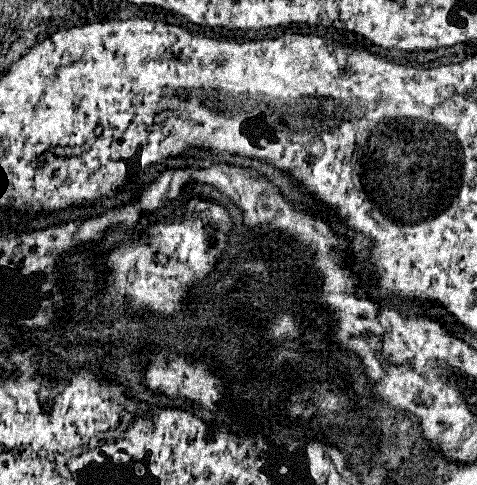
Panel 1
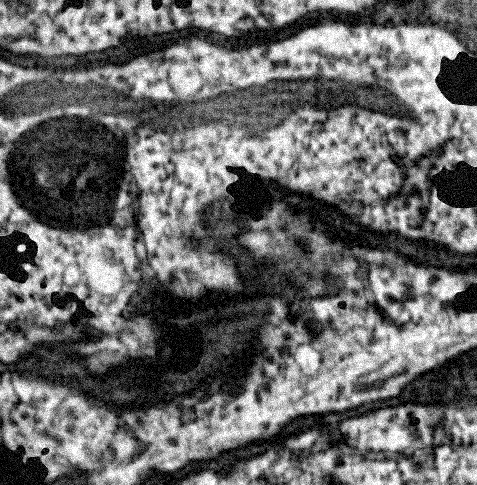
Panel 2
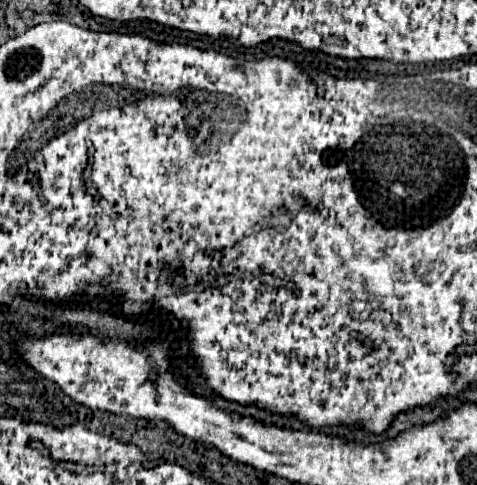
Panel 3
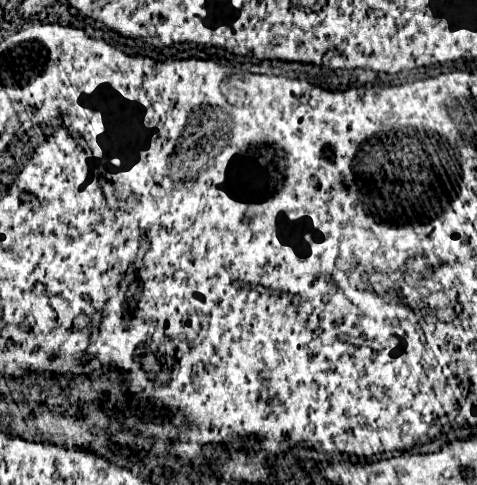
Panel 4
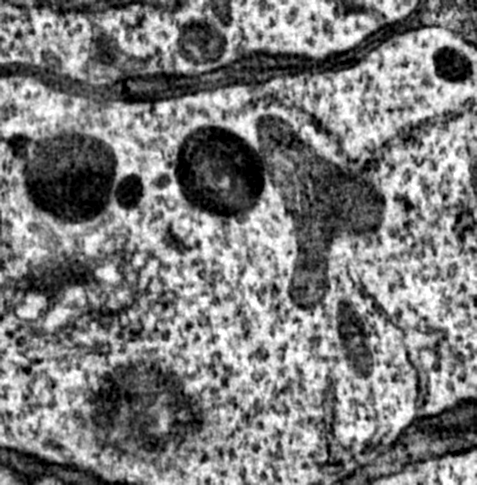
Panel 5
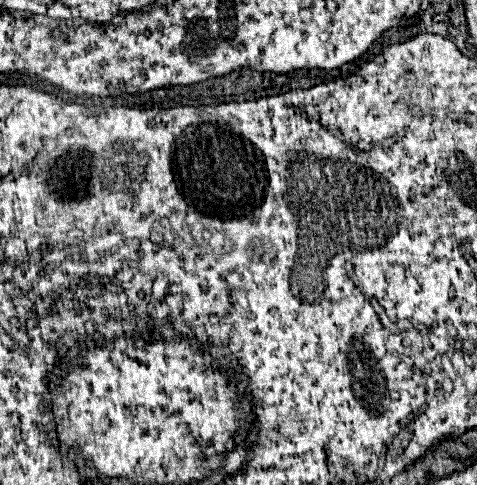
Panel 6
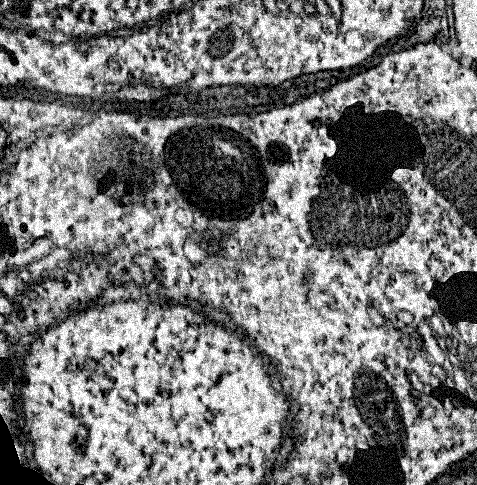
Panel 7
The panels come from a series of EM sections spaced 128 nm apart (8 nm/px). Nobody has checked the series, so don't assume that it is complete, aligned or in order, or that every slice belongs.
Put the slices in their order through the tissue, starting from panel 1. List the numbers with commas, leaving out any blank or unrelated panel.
1, 2, 3, 4, 5, 6, 7

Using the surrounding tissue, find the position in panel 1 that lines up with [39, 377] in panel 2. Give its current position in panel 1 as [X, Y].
[437, 377]

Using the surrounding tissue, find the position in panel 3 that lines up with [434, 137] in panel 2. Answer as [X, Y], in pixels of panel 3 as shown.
[42, 137]

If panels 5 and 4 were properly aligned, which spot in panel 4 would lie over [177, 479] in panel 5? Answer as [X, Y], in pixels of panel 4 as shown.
[299, 479]

